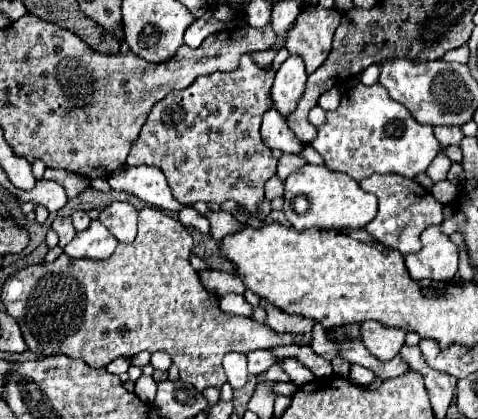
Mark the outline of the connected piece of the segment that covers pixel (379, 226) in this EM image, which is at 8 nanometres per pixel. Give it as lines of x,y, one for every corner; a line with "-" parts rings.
368,176
368,180
360,182
362,190
374,194
378,198
378,214
376,218
366,226
366,232
372,234
378,242
384,246
390,246
398,250
400,254
418,252
422,248
420,234
428,226
436,226
444,220
442,216
442,204
418,182
404,178
404,176

